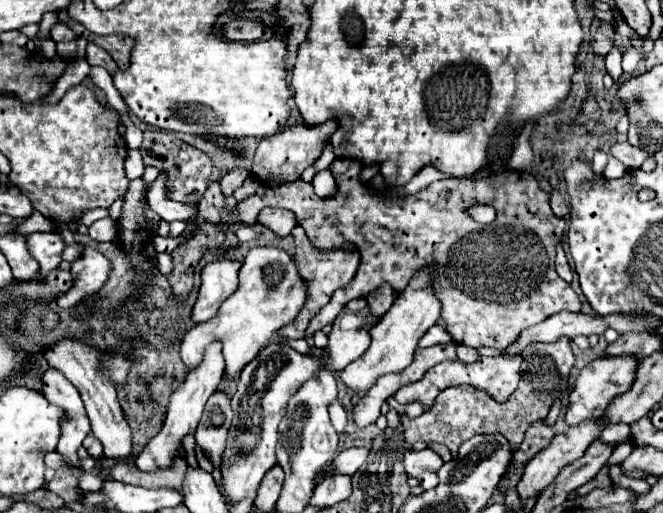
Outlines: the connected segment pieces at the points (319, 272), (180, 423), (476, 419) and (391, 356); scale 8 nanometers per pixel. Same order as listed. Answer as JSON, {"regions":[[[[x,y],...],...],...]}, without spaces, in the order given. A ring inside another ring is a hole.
{"regions":[[[[300,225],[294,227],[292,237],[294,237],[294,245],[296,245],[294,263],[296,263],[296,267],[298,267],[298,273],[300,273],[302,279],[306,281],[306,283],[304,283],[304,285],[306,285],[306,301],[304,301],[304,307],[300,309],[300,313],[296,315],[296,319],[294,319],[292,323],[284,325],[280,331],[276,331],[276,335],[278,335],[280,341],[302,339],[302,337],[306,335],[306,329],[308,329],[310,319],[330,301],[330,297],[332,297],[332,293],[334,293],[336,289],[346,287],[346,285],[352,281],[352,277],[354,277],[354,273],[356,273],[356,269],[358,269],[358,263],[360,263],[360,255],[358,255],[358,251],[356,251],[352,245],[346,245],[344,249],[334,251],[334,253],[328,253],[328,255],[314,251],[314,249],[310,247],[310,241],[308,241],[304,229],[302,229]]],[[[212,343],[206,349],[206,353],[204,353],[202,365],[196,367],[194,371],[190,371],[186,375],[186,381],[182,383],[182,387],[172,393],[170,405],[168,405],[168,413],[166,413],[166,421],[164,421],[160,433],[156,437],[152,437],[150,443],[142,449],[142,453],[136,457],[136,467],[140,471],[156,471],[156,469],[170,469],[172,467],[174,459],[180,457],[180,453],[182,453],[184,437],[196,433],[196,427],[200,423],[204,405],[206,405],[208,397],[214,393],[216,385],[222,381],[222,371],[224,371],[222,345],[220,343]]],[[[560,339],[558,343],[532,343],[530,347],[526,347],[526,351],[534,351],[534,359],[528,359],[524,355],[520,385],[508,397],[506,403],[498,403],[484,391],[474,389],[470,385],[448,387],[436,397],[434,405],[420,417],[412,419],[406,413],[400,415],[406,441],[410,441],[410,443],[436,441],[436,443],[444,443],[452,451],[456,451],[462,441],[466,441],[478,433],[488,433],[488,435],[500,433],[508,439],[512,449],[518,449],[518,445],[524,439],[526,429],[532,423],[544,419],[548,415],[550,407],[554,405],[554,401],[560,399],[560,395],[566,391],[570,369],[574,365],[574,355],[572,355],[568,339]]],[[[422,271],[422,275],[416,275],[406,291],[398,295],[394,305],[380,317],[380,321],[370,329],[370,347],[364,355],[360,355],[350,367],[342,369],[338,373],[340,383],[344,383],[346,389],[354,393],[368,393],[380,375],[386,373],[398,373],[406,369],[412,359],[414,351],[418,347],[418,339],[440,319],[440,305],[438,299],[434,299],[434,291],[430,291],[430,277],[428,271]]]]}

